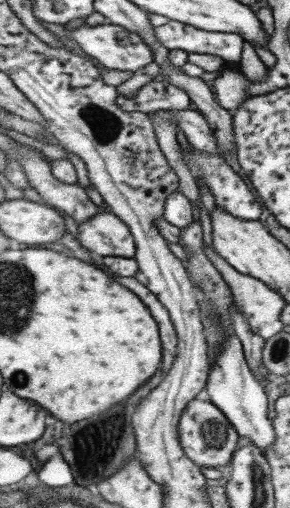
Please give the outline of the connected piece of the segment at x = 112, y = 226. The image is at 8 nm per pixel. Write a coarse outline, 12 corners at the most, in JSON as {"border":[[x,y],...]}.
{"border":[[110,212],[80,222],[76,240],[100,256],[134,256],[129,228]]}

